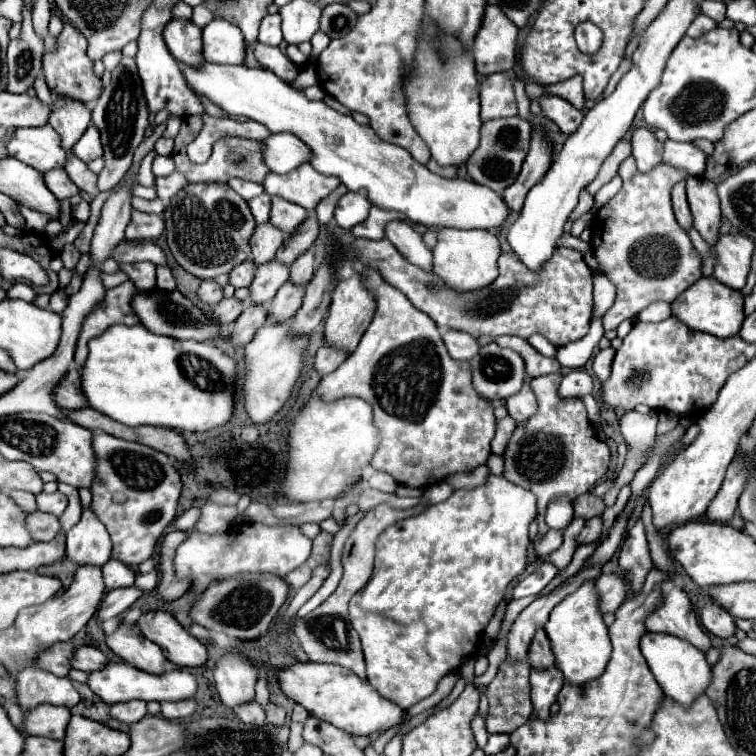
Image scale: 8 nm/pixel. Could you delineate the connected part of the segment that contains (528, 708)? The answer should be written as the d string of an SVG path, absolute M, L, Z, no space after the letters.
M506 659L500 667L496 677L488 685L488 717L486 717L486 729L488 733L512 733L520 725L524 725L530 715L532 715L532 705L530 705L530 663L528 661L512 661Z

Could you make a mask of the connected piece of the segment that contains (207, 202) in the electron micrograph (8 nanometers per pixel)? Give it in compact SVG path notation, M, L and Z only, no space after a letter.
M192 183L182 189L164 211L166 241L178 265L198 279L214 279L230 273L236 265L250 259L250 235L254 217L248 203L226 183Z

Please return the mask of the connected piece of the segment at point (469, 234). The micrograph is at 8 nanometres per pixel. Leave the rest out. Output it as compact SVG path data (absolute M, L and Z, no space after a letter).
M442 229L438 233L438 243L434 247L434 273L446 283L446 287L460 293L470 293L488 287L498 277L498 257L500 243L492 233L482 229Z

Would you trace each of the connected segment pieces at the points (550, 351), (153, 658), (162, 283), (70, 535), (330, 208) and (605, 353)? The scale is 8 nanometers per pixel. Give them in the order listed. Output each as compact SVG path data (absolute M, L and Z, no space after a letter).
M530 335L530 337L528 337L528 343L530 343L536 351L540 351L542 355L546 355L546 357L554 357L554 355L556 355L556 347L554 347L546 337L542 337L542 335Z
M122 623L112 635L106 637L106 643L120 659L142 671L160 675L166 669L166 657L162 649L156 643L144 639L134 623Z
M158 267L156 269L156 285L164 291L172 291L176 289L176 283L174 283L174 277L172 277L172 271L168 267Z
M90 509L82 511L82 519L66 533L66 557L74 563L104 565L110 561L110 535Z
M340 185L332 195L328 195L326 199L322 199L322 201L318 203L318 207L314 209L314 215L316 215L316 219L318 219L318 223L320 223L320 225L326 225L326 223L330 223L330 221L332 221L336 201L338 201L344 193L346 193L346 187L344 187L344 185Z
M612 347L602 349L602 351L600 351L600 353L594 357L592 369L594 369L594 373L596 373L596 377L598 377L600 381L606 381L606 379L608 379L612 359L614 359L614 349L612 349Z

